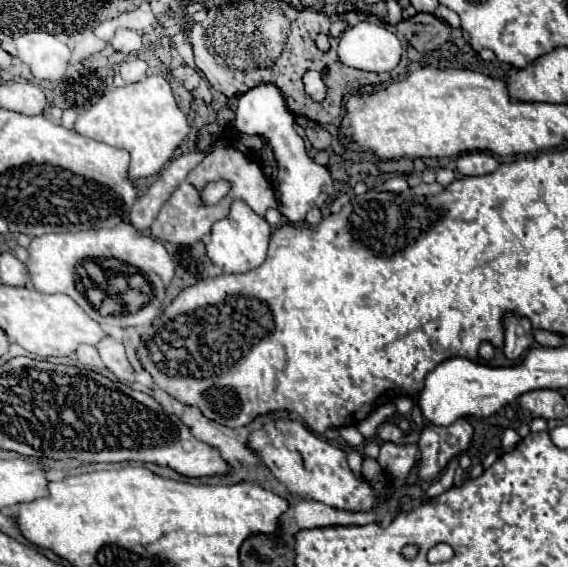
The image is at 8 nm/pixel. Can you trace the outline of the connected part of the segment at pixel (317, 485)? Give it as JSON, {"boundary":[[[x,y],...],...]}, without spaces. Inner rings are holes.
{"boundary":[[[271,421],[263,425],[259,431],[251,433],[249,447],[269,471],[299,497],[311,497],[343,511],[369,511],[377,503],[375,491],[369,483],[351,473],[345,453],[313,435],[299,421]]]}

